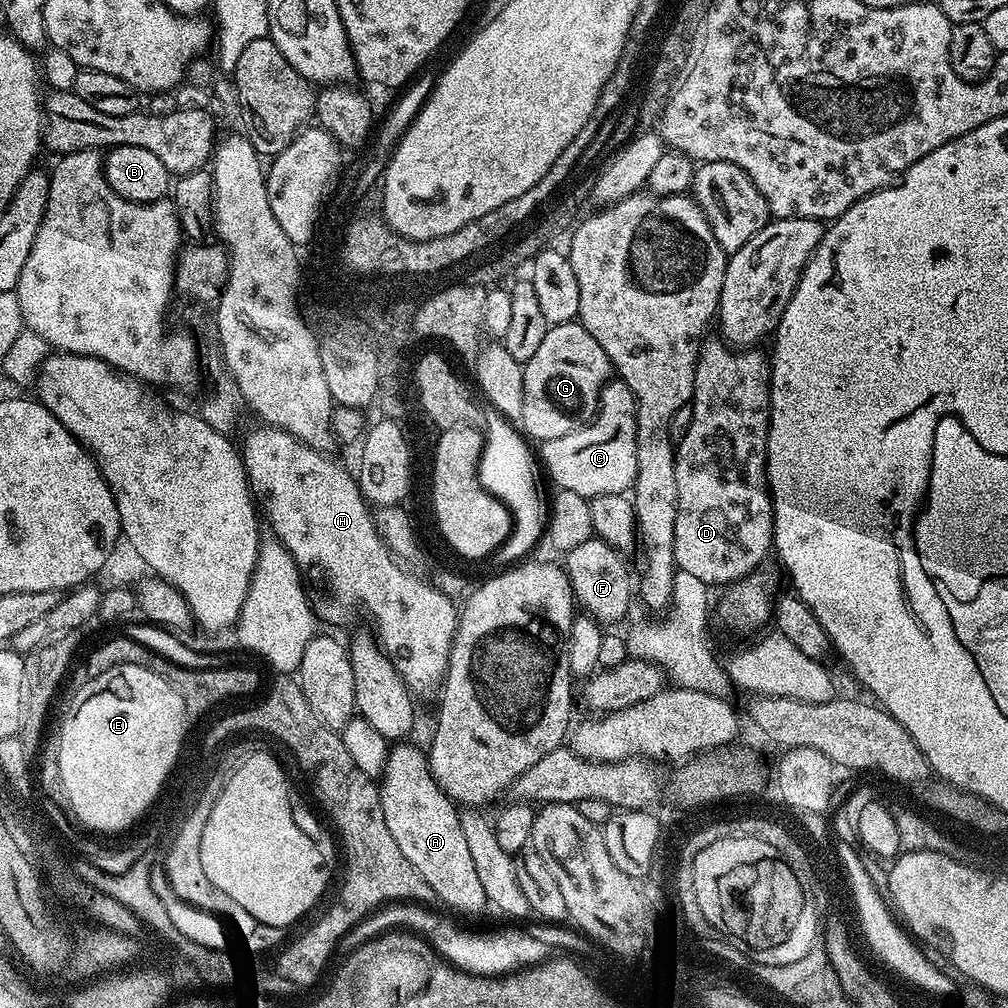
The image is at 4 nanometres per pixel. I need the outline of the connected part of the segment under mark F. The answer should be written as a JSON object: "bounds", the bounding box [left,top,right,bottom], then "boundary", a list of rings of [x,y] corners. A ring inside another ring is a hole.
{"bounds":[562,538,634,626],"boundary":[[[599,538],[574,546],[563,557],[562,567],[568,573],[577,605],[601,626],[618,623],[627,614],[632,600],[634,604],[634,580],[628,577],[628,564],[624,560],[627,559],[621,553]]]}

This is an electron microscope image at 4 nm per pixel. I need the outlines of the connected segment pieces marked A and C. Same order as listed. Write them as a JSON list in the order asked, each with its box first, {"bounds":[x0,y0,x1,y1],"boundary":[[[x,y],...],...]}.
[{"bounds":[378,742,490,916],"boundary":[[[396,742],[389,747],[384,774],[378,780],[386,826],[394,842],[398,842],[398,850],[406,854],[406,862],[410,862],[410,866],[422,874],[430,890],[434,890],[436,900],[444,903],[445,909],[453,908],[448,909],[453,913],[476,916],[490,903],[466,846],[457,805],[432,777],[427,755],[408,743]]]},{"bounds":[539,378,638,498],"boundary":[[[619,378],[609,380],[600,395],[600,407],[597,408],[596,415],[589,424],[583,424],[570,434],[562,434],[562,438],[545,440],[539,448],[539,463],[547,479],[549,476],[556,483],[557,489],[574,490],[574,494],[582,494],[589,498],[602,494],[623,496],[631,493],[632,484],[638,474],[638,450],[636,449],[636,399],[630,386],[626,386],[626,382]]]}]

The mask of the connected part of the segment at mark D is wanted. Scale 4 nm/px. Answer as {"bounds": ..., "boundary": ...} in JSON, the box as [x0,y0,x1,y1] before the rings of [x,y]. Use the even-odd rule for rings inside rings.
{"bounds":[674,339,773,586],"boundary":[[[705,339],[700,345],[696,373],[694,374],[694,390],[692,391],[692,417],[690,430],[675,445],[676,461],[674,462],[674,478],[678,482],[678,518],[674,518],[674,558],[676,567],[697,577],[709,586],[727,586],[736,583],[744,576],[749,576],[765,563],[764,560],[773,551],[772,546],[772,496],[768,493],[768,407],[772,393],[772,370],[770,360],[760,350],[737,350],[729,346],[723,339]]]}

